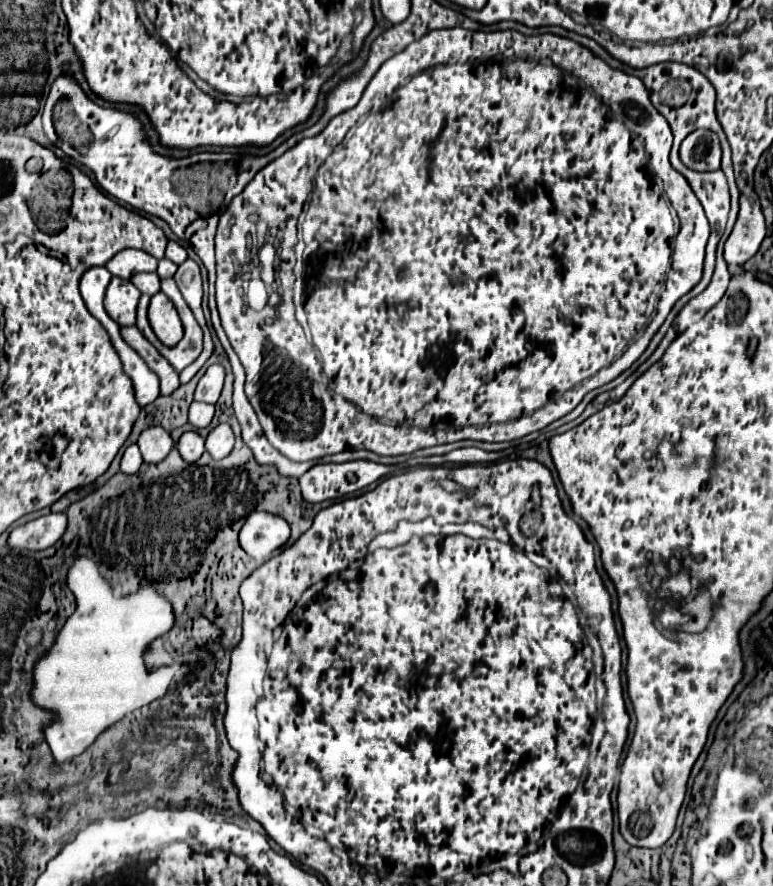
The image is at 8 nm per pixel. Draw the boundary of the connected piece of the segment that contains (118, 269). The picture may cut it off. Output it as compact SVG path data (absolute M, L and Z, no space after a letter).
M123 249L105 267L111 271L111 275L129 279L141 271L157 271L157 259L139 249Z

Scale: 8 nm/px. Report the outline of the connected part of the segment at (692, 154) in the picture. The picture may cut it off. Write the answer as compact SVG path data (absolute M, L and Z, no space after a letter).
M697 129L687 139L683 139L679 157L685 167L695 171L717 171L721 163L719 139L709 129Z

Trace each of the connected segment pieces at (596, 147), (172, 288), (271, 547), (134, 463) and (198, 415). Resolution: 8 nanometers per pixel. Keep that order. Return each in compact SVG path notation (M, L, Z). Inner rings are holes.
M463 27L435 29L423 35L423 39L411 43L399 55L387 59L373 75L361 101L353 109L335 115L319 135L301 139L279 159L263 167L253 181L249 181L247 187L235 195L235 199L231 199L219 219L215 235L217 309L221 315L221 325L245 367L245 395L253 405L269 443L293 461L321 459L345 449L367 449L377 455L409 455L423 447L461 439L513 441L533 431L541 431L549 423L571 413L589 391L613 381L639 359L677 299L681 299L701 281L705 243L709 239L709 221L687 179L669 163L671 143L673 135L669 123L651 105L643 83L633 75L611 69L587 47L565 37L527 37L519 31L485 33ZM309 195L311 199L307 217L301 226L303 241L307 245L303 261L307 273L305 311L311 329L311 345L308 347L304 329L295 319L289 299L279 303L281 313L277 307L253 311L245 305L243 283L247 281L249 271L245 267L249 233L247 217L251 213L259 213L269 227L293 227L297 225L297 217ZM671 207L677 211L681 221L677 237L673 231ZM655 301L659 301L657 313L655 319L651 319Z
M161 279L161 289L167 289L167 297L171 297L171 301L175 303L179 317L183 321L183 327L185 327L185 335L175 347L167 347L167 345L159 343L159 339L149 339L149 341L173 365L175 371L183 371L189 363L193 363L199 357L199 353L203 349L203 333L201 333L201 327L197 325L191 309L187 307L185 299L181 297L181 293L175 285L175 279Z
M253 511L239 531L239 545L253 559L265 563L271 559L273 551L289 539L289 533L291 529L283 517L267 511Z
M129 445L121 457L121 471L123 473L137 473L143 463L143 457L139 453L137 445Z
M193 401L191 407L189 407L189 423L193 427L207 427L213 419L213 413L215 413L215 407L209 405L209 403L199 403L199 401Z

